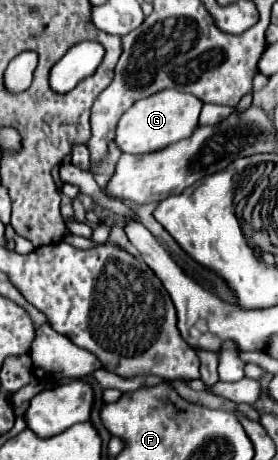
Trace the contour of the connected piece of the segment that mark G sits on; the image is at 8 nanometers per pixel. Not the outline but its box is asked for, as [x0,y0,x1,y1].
[115,89,203,155]

